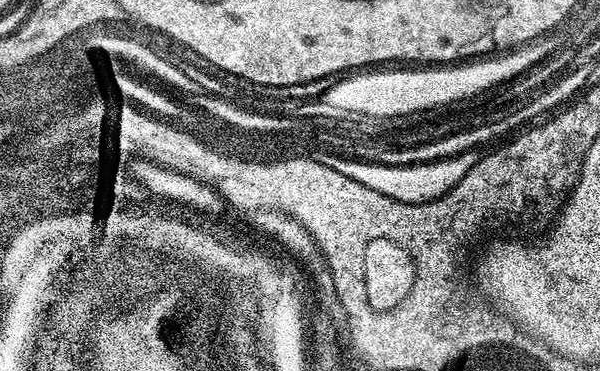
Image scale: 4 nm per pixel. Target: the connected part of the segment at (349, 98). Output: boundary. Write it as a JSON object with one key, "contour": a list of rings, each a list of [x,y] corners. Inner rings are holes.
{"contour":[[[467,62],[447,67],[395,66],[390,70],[364,70],[356,77],[350,76],[337,82],[322,95],[321,100],[328,109],[341,106],[355,116],[396,116],[420,112],[425,110],[423,104],[432,104],[434,108],[435,100],[448,100],[451,104],[451,96],[459,96],[463,101],[463,92],[472,92],[475,96],[475,88],[483,89],[483,84],[455,84],[463,72],[467,72]]]}

